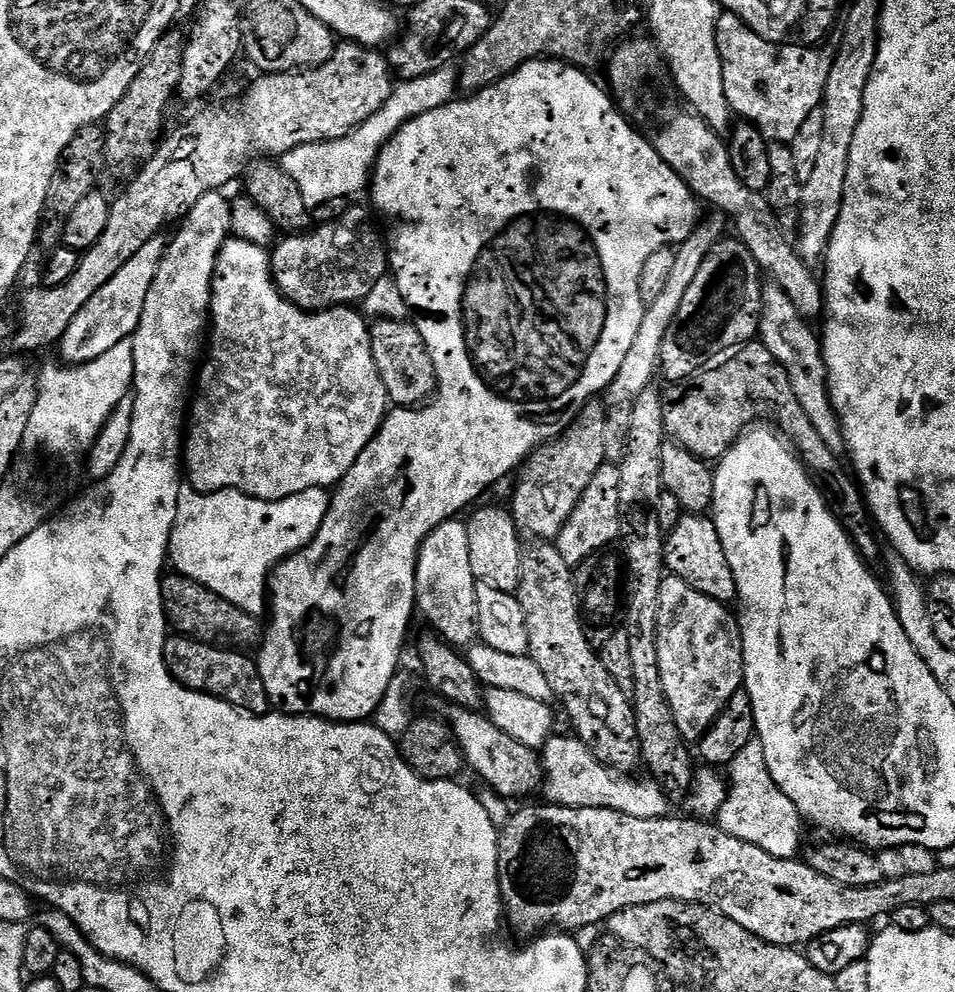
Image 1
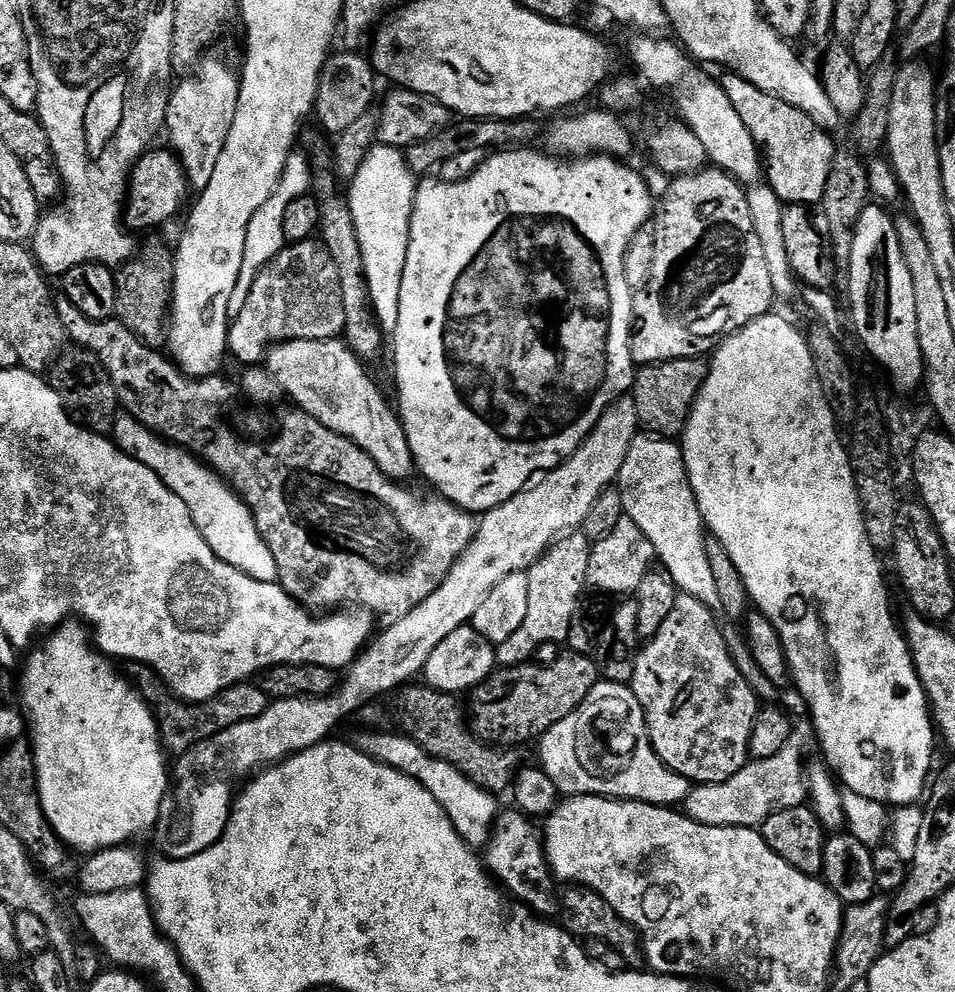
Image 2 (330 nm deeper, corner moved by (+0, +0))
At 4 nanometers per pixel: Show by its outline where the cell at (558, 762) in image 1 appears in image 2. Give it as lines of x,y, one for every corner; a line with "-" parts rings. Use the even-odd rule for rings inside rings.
797,723
790,742
786,742
786,746
782,746
774,758
749,759
747,766
738,770
734,778
726,778
726,782
695,785
683,802
684,815
706,826
756,828
764,824
770,814
801,807
808,795
804,747
813,736
811,723

